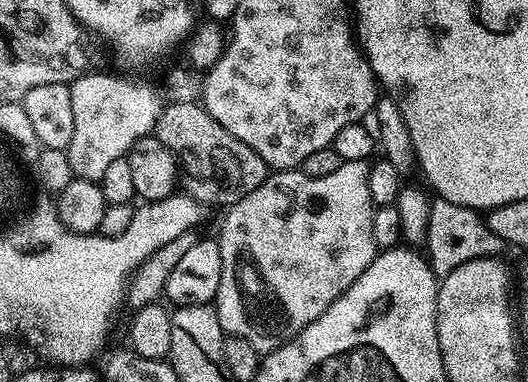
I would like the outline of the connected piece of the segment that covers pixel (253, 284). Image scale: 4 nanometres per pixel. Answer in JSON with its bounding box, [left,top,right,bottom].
[214,162,378,353]

